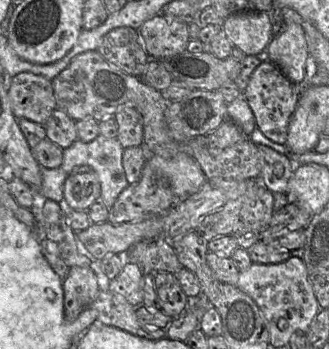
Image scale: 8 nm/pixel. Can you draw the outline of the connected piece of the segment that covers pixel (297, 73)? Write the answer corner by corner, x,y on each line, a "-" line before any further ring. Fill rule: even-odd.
287,22
276,28
276,34
265,50
266,60
274,63
294,84
305,80
308,47
302,22

